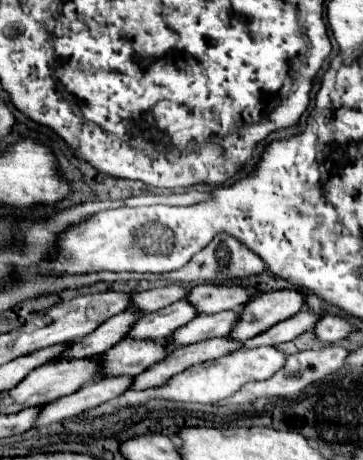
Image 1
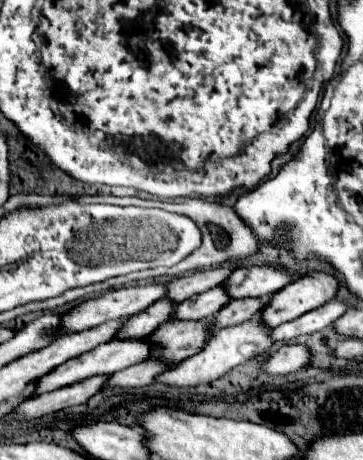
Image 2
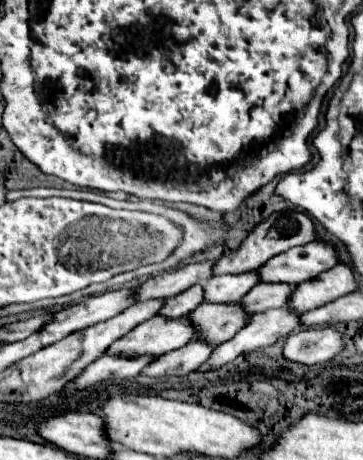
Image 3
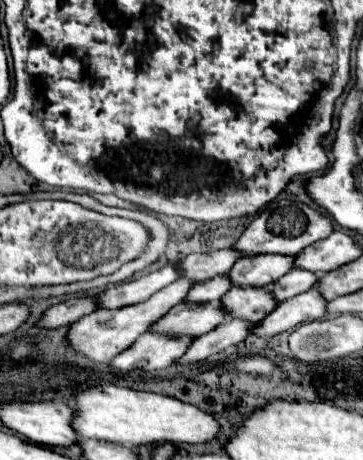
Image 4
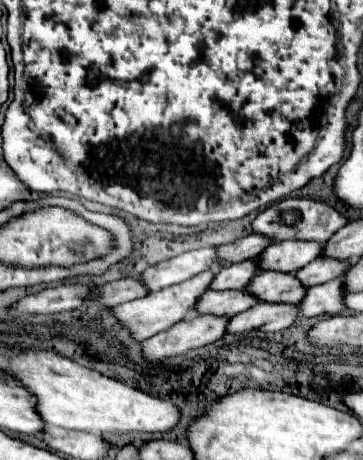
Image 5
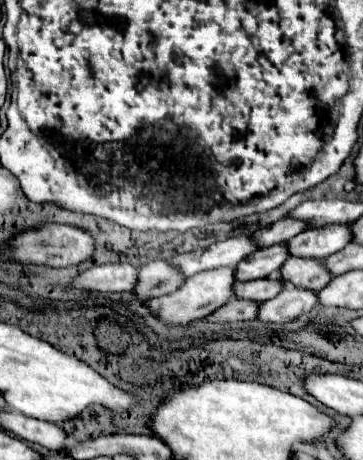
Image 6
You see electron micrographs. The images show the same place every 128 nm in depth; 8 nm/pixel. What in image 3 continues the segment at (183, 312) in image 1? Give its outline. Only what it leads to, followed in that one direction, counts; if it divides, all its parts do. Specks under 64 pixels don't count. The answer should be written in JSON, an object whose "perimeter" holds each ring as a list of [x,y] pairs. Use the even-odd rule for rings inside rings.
{"perimeter":[[[252,270],[252,272],[240,272],[240,274],[212,276],[212,280],[206,280],[202,286],[204,286],[204,292],[206,292],[206,302],[230,302],[230,304],[236,304],[258,282],[260,282],[258,270]]]}

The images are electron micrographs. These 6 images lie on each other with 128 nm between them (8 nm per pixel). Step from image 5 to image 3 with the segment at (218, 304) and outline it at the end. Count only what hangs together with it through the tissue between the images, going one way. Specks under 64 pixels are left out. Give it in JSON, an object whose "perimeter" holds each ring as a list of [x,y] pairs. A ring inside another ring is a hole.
{"perimeter":[[[154,316],[154,318],[146,320],[144,324],[136,326],[124,338],[116,340],[108,348],[106,354],[162,356],[166,352],[182,348],[184,344],[188,344],[196,336],[198,336],[198,330],[188,320],[188,316],[186,318],[172,318],[172,320],[168,320],[164,316]]]}

